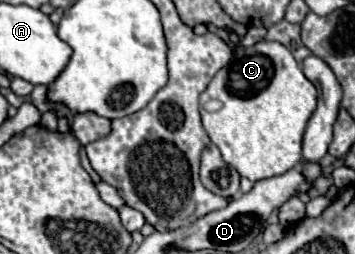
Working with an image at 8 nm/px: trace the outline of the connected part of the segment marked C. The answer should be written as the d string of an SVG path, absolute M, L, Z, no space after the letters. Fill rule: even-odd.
M258 41L256 45L234 53L230 63L214 75L208 89L200 95L200 115L208 137L218 145L224 161L242 177L260 181L282 175L302 161L302 135L312 111L316 109L316 97L316 87L304 77L296 59L282 43Z

